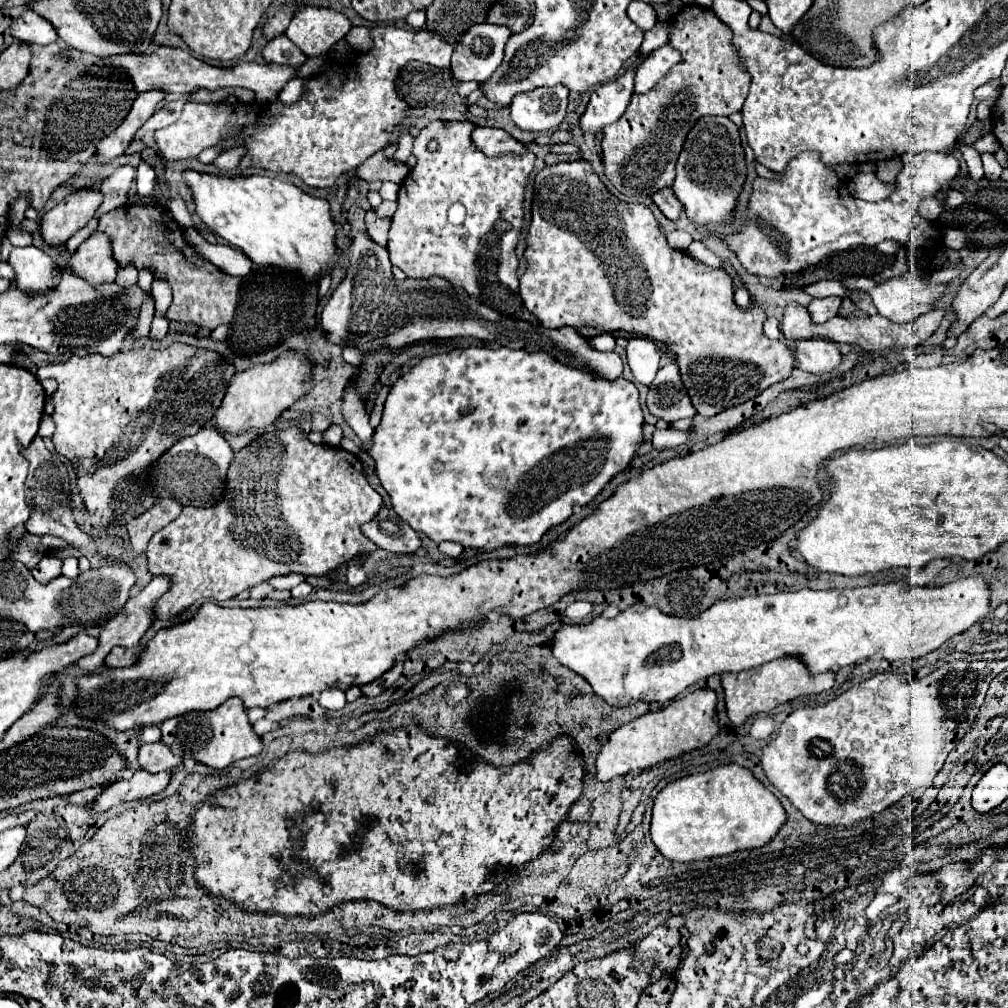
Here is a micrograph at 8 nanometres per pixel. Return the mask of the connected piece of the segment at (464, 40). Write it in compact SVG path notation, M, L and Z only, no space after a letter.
M476 24L458 42L452 54L452 74L460 82L490 78L504 58L504 46L510 38L506 26Z

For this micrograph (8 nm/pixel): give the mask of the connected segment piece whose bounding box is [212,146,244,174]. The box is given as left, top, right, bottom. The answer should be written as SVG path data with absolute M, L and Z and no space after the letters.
M232 148L232 150L228 150L228 152L224 152L224 154L220 154L212 164L216 166L216 168L220 168L220 170L224 170L224 174L228 174L228 172L232 172L236 166L238 166L238 162L240 162L240 158L244 156L244 148Z

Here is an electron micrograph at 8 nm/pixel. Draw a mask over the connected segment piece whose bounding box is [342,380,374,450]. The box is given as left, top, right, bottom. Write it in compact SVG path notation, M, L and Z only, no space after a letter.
M352 380L352 382L344 388L344 396L342 396L342 416L344 416L344 422L356 432L356 436L362 440L362 444L364 444L366 450L368 450L374 428L368 424L368 412L366 412L366 408L364 408L362 396L356 392L356 380Z

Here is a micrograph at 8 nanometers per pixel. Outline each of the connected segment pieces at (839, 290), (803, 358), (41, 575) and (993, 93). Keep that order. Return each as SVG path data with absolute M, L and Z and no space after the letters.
M822 280L816 284L810 284L804 288L806 294L810 294L812 298L826 298L826 296L838 296L838 298L846 298L850 296L850 290L836 280Z
M798 340L796 342L798 368L810 374L826 374L842 362L838 346L830 340Z
M46 554L46 556L34 566L32 576L34 576L40 584L48 584L50 580L54 580L54 578L58 578L58 576L62 574L60 568L62 568L62 560L56 558L56 556L52 556L52 554Z
M990 80L990 82L986 82L984 86L980 86L974 92L974 98L976 100L986 100L986 98L996 98L998 94L1000 94L1000 82L998 80Z

